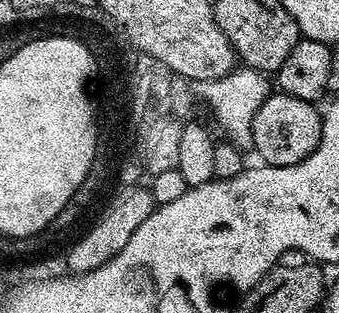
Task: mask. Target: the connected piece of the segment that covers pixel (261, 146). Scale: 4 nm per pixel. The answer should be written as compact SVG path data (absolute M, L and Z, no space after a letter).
M270 93L267 101L259 105L253 122L253 146L252 150L262 164L270 167L282 167L283 165L299 165L315 149L321 140L321 121L323 118L320 110L312 103L303 101L299 97Z

